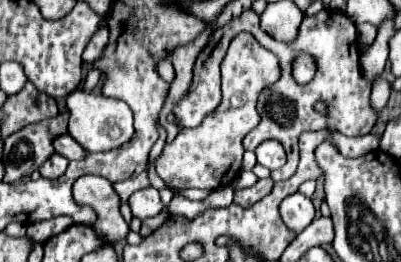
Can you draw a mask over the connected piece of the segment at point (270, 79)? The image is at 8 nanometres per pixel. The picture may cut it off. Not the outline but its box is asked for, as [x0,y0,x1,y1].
[156,33,280,189]

